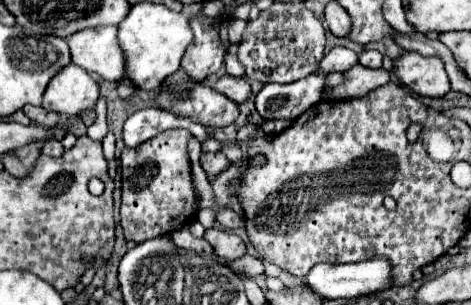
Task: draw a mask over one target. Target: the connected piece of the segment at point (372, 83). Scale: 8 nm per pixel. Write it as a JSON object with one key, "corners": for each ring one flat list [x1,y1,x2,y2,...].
{"corners":[[356,64,350,72,344,72,342,84,334,88,326,88,322,92,322,100,346,100,346,98,366,96,370,90,386,82,388,82,388,72,384,68,372,70,372,68,364,68,362,64]]}

